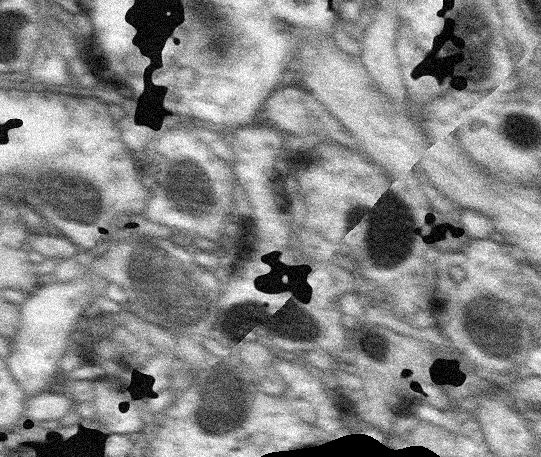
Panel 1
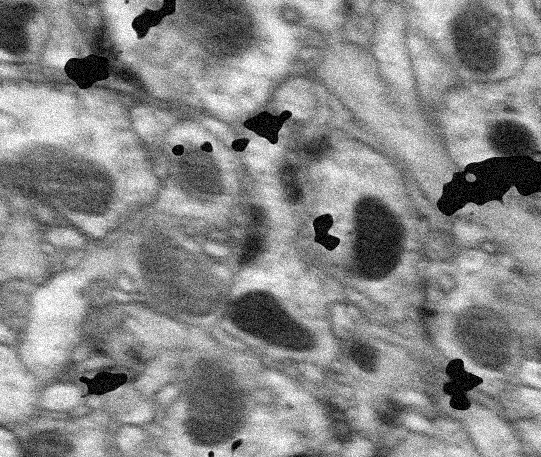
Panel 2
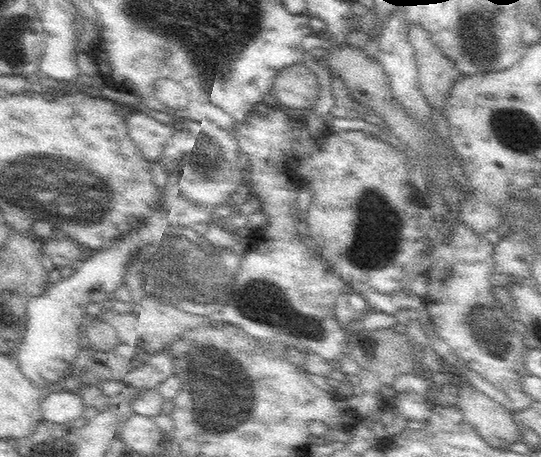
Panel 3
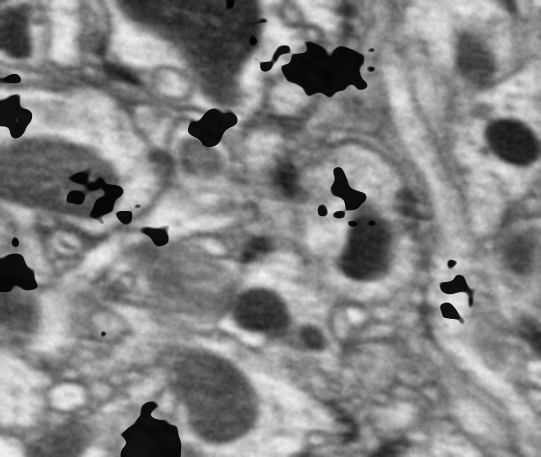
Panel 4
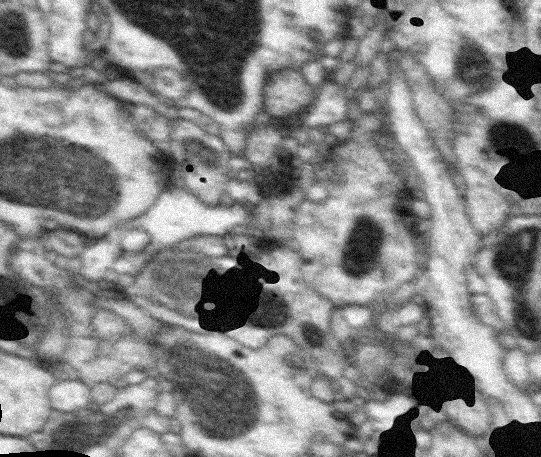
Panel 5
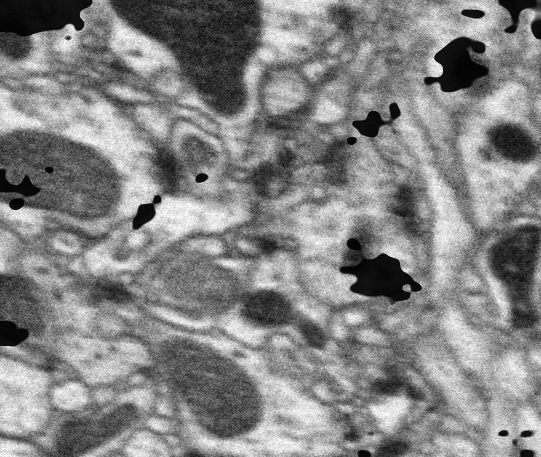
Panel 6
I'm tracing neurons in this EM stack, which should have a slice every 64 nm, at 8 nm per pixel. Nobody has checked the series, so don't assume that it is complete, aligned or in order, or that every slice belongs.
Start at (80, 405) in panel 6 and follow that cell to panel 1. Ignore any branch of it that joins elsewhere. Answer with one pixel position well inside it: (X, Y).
(41, 408)

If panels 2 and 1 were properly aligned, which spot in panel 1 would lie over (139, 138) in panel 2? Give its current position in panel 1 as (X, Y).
(129, 148)

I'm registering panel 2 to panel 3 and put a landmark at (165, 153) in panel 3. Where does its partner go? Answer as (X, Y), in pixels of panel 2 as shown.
(169, 142)

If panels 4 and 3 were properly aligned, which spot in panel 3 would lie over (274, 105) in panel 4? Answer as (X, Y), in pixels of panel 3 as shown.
(278, 94)

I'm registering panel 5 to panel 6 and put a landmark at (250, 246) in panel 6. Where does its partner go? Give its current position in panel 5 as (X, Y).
(250, 246)

